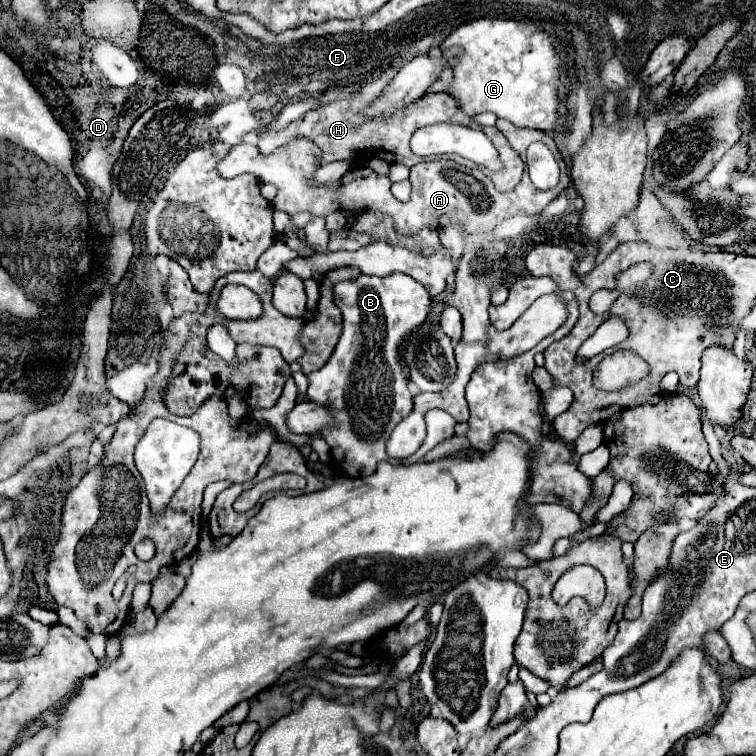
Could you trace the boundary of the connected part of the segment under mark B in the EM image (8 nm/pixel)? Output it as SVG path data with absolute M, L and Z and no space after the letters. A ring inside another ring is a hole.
M392 275L392 277L358 277L352 281L342 281L334 287L336 305L344 317L342 337L328 359L328 363L308 375L308 399L320 405L326 405L336 417L336 425L332 429L324 429L322 437L332 447L332 463L348 477L364 477L376 471L380 461L388 461L392 465L402 465L402 459L392 459L386 453L386 439L398 421L412 411L412 395L408 391L408 375L404 371L400 359L402 341L426 321L430 295L408 275Z

